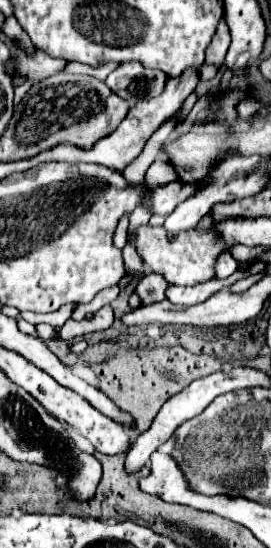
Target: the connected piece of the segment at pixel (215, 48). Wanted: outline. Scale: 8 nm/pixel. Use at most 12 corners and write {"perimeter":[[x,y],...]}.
{"perimeter":[[222,17],[212,43],[206,63],[222,65],[228,47],[226,17]]}

